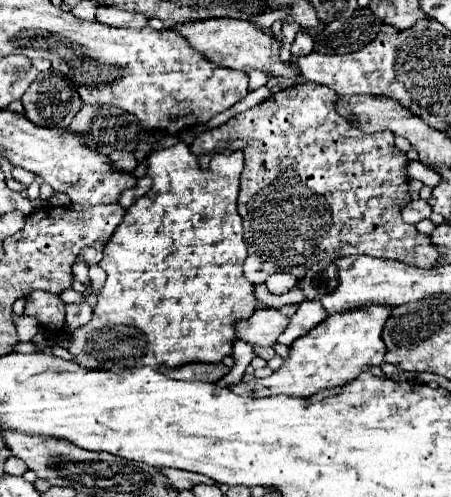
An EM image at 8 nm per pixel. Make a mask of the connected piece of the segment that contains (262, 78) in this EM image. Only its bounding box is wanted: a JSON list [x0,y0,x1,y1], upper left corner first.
[248,70,270,92]

